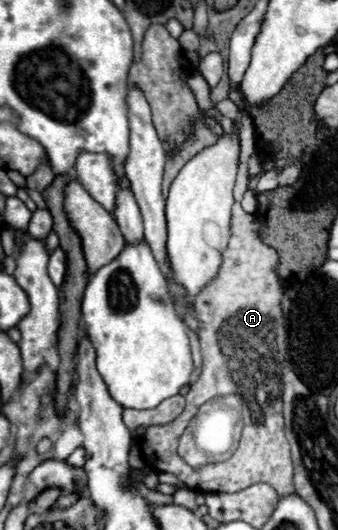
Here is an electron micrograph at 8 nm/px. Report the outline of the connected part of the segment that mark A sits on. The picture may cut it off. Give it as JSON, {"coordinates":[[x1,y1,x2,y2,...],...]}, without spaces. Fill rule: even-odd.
{"coordinates":[[236,199,232,209,230,243,222,255,220,271,194,301,194,311,202,325,198,333,204,357,202,373,198,381,190,385,184,413,168,425,148,427,140,439,140,451,148,467,176,475,194,491,236,493,254,483,268,483,278,491,278,495,294,493,290,447,284,437,282,419,280,369,286,353,286,327,280,309,282,287,276,275,278,255,272,247,258,239,256,231,258,223,254,215,246,213],[228,393,240,395,244,403,244,429,240,445,228,461,210,463,200,471,194,471,176,455,178,439,188,427,192,415,198,413,200,405,216,395]]}

